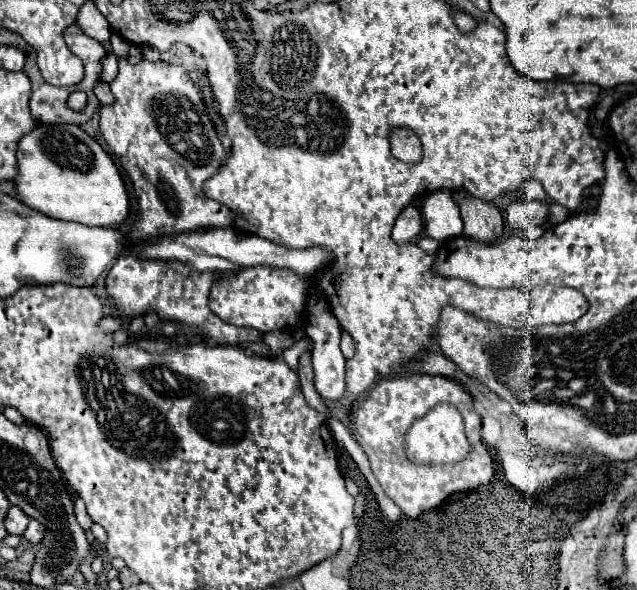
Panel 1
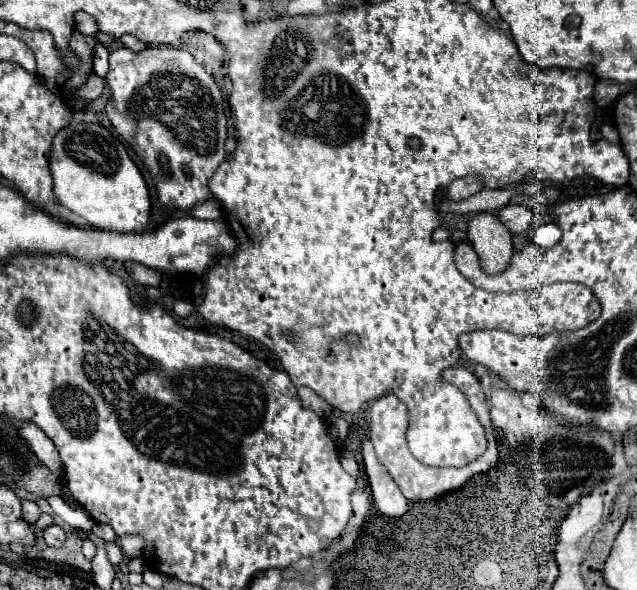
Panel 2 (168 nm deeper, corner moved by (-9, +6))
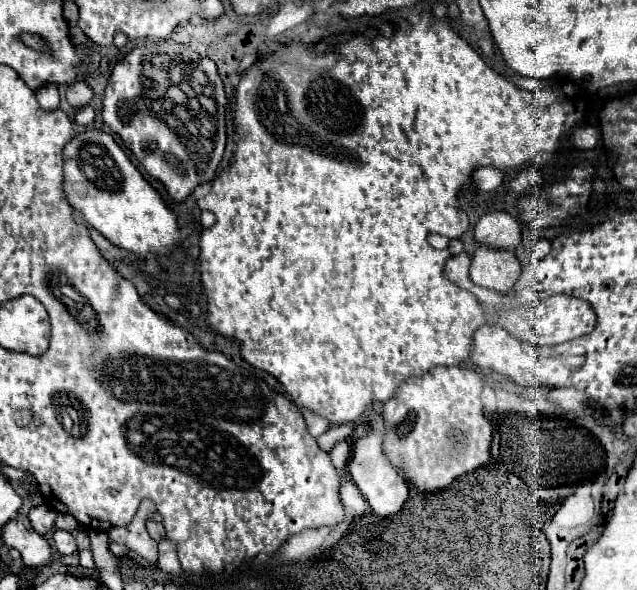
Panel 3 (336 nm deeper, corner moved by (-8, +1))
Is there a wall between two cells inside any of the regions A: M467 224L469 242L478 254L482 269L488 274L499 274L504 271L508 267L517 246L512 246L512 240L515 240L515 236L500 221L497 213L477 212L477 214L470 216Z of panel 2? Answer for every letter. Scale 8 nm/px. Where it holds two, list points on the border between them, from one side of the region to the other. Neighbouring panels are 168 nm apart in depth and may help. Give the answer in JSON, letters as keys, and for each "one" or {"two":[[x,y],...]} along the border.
{"A":"one"}

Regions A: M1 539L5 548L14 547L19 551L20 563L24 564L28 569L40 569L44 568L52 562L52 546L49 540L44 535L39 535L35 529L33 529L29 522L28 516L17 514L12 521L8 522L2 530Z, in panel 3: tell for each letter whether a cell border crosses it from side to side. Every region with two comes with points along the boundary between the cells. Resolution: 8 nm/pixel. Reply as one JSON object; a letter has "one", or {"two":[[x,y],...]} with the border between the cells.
{"A":"one"}

